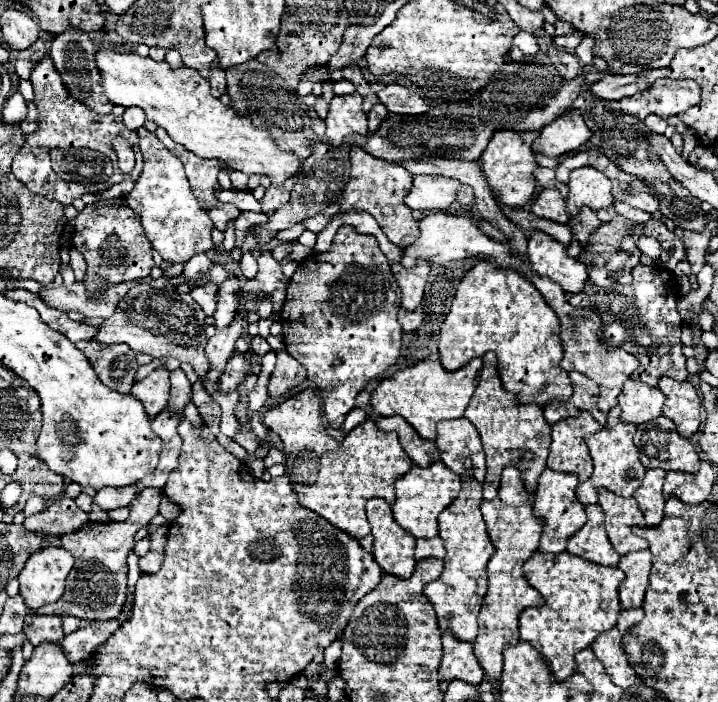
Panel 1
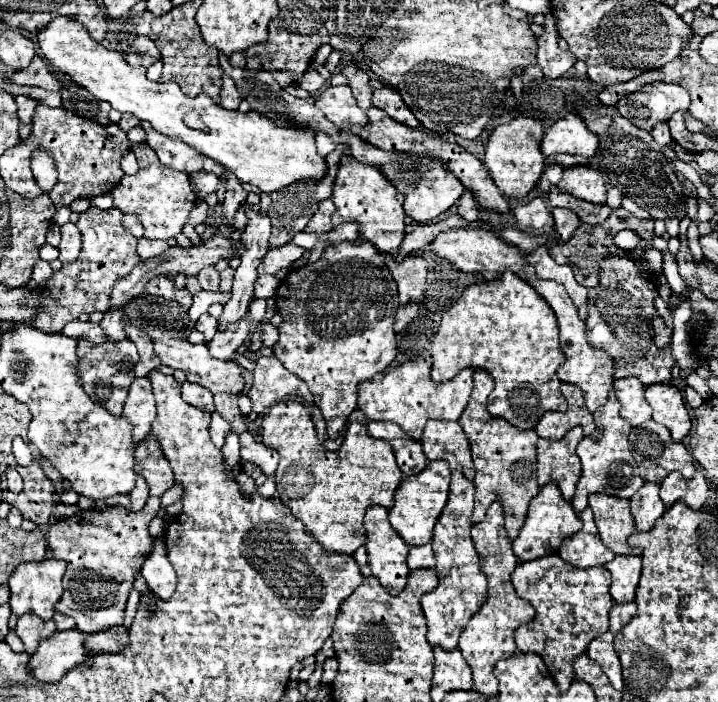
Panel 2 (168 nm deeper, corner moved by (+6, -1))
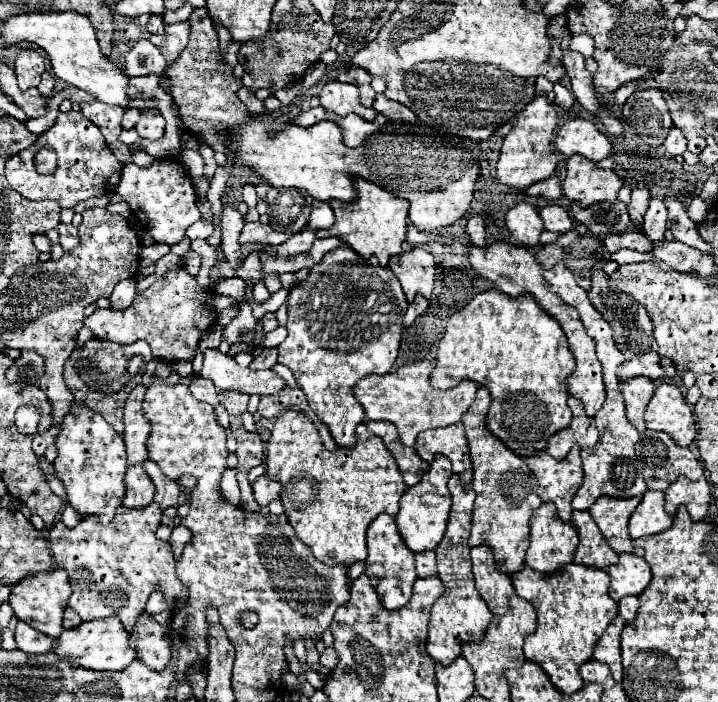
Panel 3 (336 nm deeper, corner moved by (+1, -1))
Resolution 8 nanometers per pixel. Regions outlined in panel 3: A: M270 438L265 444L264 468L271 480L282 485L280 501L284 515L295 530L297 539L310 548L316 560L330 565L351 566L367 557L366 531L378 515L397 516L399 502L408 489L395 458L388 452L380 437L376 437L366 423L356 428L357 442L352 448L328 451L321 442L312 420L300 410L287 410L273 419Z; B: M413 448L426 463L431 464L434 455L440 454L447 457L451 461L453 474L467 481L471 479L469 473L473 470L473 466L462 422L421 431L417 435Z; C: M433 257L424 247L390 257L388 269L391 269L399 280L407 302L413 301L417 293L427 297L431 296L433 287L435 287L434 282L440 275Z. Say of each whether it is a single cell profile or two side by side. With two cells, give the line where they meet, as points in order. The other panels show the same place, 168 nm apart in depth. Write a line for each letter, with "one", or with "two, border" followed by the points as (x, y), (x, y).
A: one
B: one
C: one

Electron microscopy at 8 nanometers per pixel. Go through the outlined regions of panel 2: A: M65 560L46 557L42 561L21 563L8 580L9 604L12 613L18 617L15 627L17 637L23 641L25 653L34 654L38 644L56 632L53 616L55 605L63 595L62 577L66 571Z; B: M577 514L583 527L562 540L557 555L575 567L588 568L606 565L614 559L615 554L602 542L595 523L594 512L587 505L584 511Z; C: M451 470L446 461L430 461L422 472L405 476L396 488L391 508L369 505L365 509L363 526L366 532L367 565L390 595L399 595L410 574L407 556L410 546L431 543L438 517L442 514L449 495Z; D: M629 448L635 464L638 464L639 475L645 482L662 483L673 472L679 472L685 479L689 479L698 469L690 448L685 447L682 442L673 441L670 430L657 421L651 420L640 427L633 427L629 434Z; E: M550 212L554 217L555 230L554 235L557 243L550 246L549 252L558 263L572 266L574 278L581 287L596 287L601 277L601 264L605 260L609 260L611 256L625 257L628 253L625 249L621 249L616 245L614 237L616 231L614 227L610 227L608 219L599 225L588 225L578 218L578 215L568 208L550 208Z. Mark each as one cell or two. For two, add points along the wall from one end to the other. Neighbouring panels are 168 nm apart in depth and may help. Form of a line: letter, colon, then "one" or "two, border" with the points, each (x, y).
A: two, border (18, 617), (24, 613), (33, 613), (46, 620), (52, 618)
B: one
C: two, border (389, 508), (388, 520), (391, 526), (409, 546)
D: one
E: two, border (581, 222), (567, 240), (557, 242)

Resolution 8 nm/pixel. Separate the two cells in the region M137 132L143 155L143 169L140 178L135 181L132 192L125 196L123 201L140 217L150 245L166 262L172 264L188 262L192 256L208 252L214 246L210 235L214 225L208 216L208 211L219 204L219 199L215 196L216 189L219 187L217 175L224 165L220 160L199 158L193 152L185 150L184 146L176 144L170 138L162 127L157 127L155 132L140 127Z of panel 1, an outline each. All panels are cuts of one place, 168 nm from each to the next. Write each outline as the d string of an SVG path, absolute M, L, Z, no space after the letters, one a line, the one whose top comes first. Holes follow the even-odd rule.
M144 127L138 128L137 132L143 155L143 169L132 192L123 201L140 217L150 245L166 262L188 262L192 256L213 248L214 242L210 234L214 225L208 211L198 203L180 160L165 148L154 132Z
M157 127L154 134L165 148L168 148L168 151L172 152L182 163L188 183L201 207L209 211L218 205L219 199L216 199L215 196L216 189L219 187L217 175L224 166L223 163L216 159L199 158L193 152L185 150L184 146L176 144L170 138L168 132L162 127Z

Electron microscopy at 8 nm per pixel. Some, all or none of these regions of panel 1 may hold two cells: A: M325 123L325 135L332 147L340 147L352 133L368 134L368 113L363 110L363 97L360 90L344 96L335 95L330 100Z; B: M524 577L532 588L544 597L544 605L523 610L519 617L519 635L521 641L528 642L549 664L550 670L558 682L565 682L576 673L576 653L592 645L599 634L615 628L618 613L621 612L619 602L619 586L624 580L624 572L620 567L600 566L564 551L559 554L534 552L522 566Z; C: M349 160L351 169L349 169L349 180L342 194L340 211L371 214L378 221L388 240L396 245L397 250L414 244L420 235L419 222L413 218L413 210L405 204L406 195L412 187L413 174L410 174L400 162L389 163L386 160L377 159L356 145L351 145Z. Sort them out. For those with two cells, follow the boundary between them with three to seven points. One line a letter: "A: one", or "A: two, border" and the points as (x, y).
A: one
B: one
C: one

